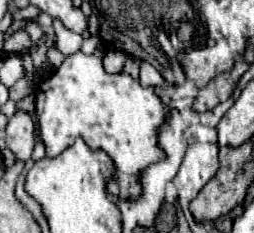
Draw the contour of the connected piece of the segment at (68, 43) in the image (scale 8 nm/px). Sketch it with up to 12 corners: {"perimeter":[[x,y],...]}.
{"perimeter":[[53,20],[57,50],[65,56],[81,48],[81,34]]}

